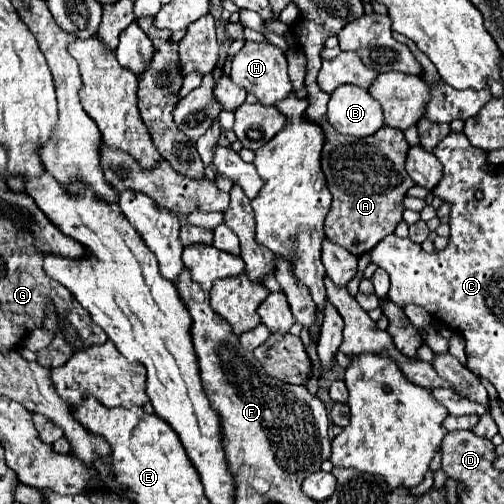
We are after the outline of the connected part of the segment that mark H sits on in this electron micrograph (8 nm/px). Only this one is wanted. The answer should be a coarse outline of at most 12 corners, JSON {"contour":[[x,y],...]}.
{"contour":[[247,41],[231,79],[261,105],[293,91],[285,53]]}

